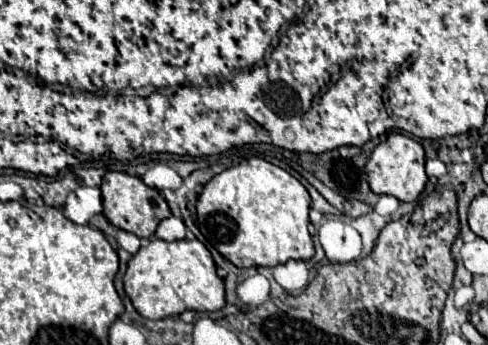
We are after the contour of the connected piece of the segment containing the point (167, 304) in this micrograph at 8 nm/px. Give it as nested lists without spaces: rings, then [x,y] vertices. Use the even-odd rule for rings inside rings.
[[[151,238],[129,260],[125,278],[125,294],[131,298],[133,308],[149,320],[181,314],[183,310],[213,312],[225,306],[225,286],[215,272],[211,252],[199,240],[165,242]]]

